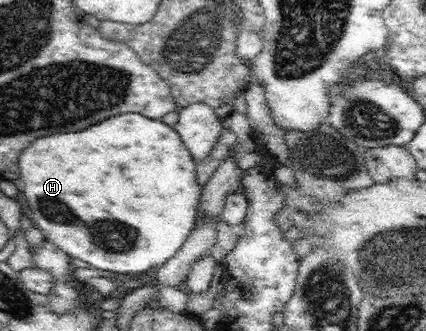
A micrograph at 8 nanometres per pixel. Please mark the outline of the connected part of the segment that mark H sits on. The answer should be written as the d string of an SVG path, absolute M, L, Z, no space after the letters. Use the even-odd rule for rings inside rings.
M130 112L101 120L99 124L93 124L91 128L85 128L81 132L59 132L59 134L43 136L43 138L35 140L29 148L23 150L23 154L18 160L18 167L20 168L20 178L25 183L24 194L29 202L30 219L34 226L43 231L47 241L55 244L72 258L79 258L79 260L87 262L92 268L121 274L145 272L150 268L156 269L175 256L198 222L198 204L202 186L196 179L196 163L174 127L159 119L153 120L142 114ZM99 226L103 226L107 230L79 230L79 228L99 228Z

